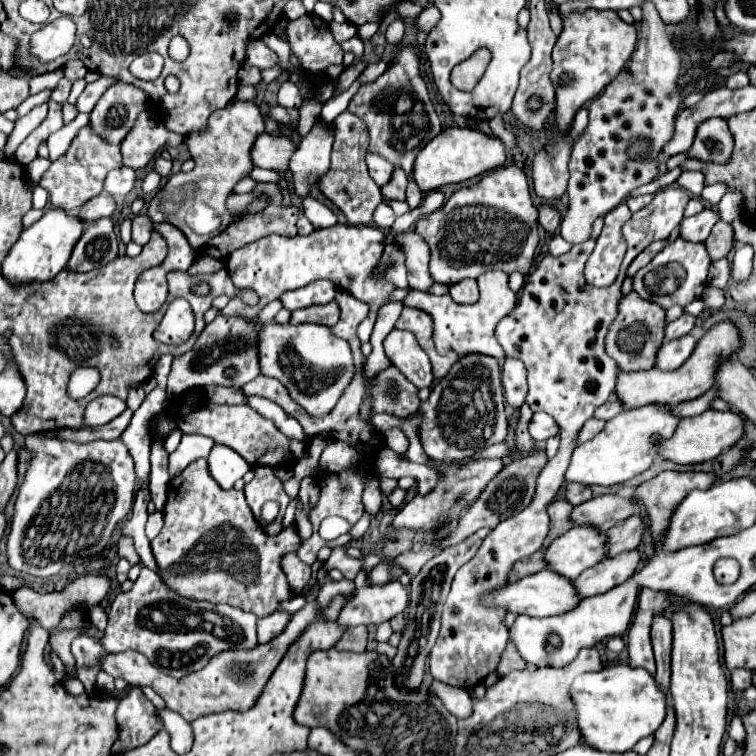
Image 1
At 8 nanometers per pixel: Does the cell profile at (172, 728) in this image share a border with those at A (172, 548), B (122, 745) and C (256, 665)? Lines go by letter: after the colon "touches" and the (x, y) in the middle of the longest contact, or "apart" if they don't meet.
A: apart
B: touches (158, 718)
C: touches (178, 712)

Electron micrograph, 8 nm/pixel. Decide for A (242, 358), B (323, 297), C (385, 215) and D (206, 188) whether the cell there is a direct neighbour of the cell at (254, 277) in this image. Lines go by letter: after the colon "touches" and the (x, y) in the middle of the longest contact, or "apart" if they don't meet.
A: touches (234, 316)
B: touches (309, 284)
C: touches (379, 227)
D: apart

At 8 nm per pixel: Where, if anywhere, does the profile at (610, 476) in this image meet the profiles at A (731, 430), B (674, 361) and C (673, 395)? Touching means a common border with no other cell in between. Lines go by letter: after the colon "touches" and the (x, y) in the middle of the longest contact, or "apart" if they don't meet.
A: touches (662, 438)
B: apart
C: touches (648, 404)

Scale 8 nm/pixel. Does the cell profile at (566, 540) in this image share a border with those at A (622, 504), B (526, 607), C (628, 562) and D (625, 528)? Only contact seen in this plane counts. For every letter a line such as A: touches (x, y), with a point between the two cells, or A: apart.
A: touches (592, 528)
B: touches (558, 573)
C: touches (588, 568)
D: touches (606, 546)

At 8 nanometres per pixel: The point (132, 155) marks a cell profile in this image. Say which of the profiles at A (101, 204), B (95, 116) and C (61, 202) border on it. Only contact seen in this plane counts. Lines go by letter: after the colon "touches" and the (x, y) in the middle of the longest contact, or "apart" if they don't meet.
A: apart
B: touches (133, 126)
C: touches (121, 155)

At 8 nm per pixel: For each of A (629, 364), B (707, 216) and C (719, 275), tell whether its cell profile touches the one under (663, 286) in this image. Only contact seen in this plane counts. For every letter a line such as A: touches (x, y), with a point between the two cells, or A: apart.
A: touches (648, 300)
B: touches (690, 241)
C: touches (708, 271)

